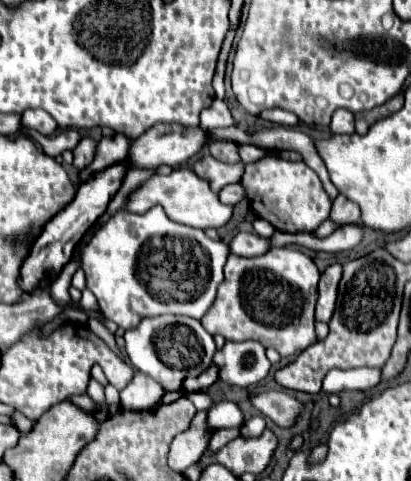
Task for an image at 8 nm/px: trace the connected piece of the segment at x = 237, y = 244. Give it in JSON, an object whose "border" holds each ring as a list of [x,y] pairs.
{"border":[[[238,232],[236,238],[230,242],[230,252],[236,256],[260,256],[270,250],[272,238],[260,238],[258,234]]]}

